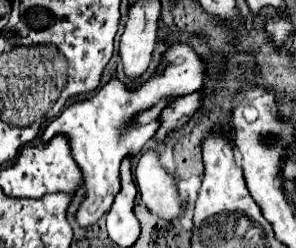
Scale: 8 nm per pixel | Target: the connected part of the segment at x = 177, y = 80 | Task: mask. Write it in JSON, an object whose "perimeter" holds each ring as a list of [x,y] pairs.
{"perimeter":[[[184,43],[172,45],[164,55],[162,67],[164,73],[160,69],[154,77],[140,83],[134,91],[130,91],[122,81],[110,79],[104,87],[100,87],[100,91],[94,97],[66,107],[62,115],[56,117],[52,123],[48,123],[48,127],[44,129],[42,143],[48,143],[56,135],[68,137],[72,157],[78,169],[82,171],[84,201],[76,213],[76,221],[80,223],[82,229],[90,229],[104,213],[110,211],[114,197],[120,191],[120,163],[126,157],[134,157],[136,153],[140,153],[144,143],[152,139],[160,127],[160,117],[152,119],[148,125],[138,125],[134,123],[134,119],[140,113],[152,109],[162,99],[172,103],[202,87],[202,77],[204,77],[202,63],[188,45]]]}

